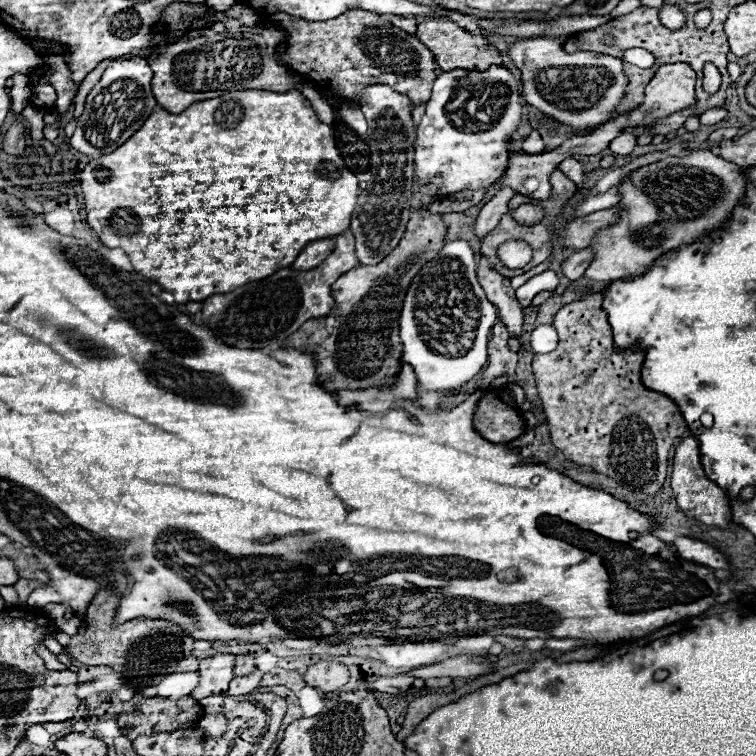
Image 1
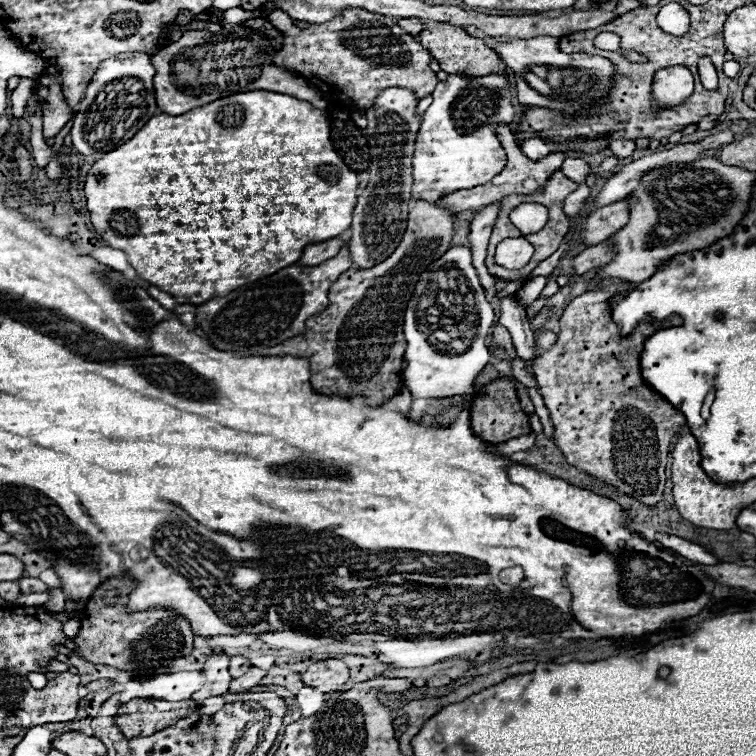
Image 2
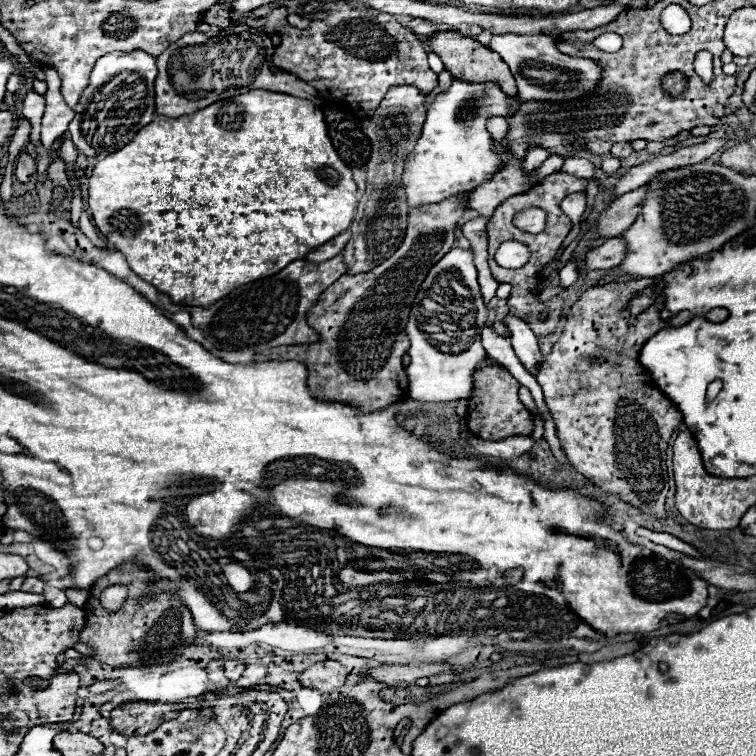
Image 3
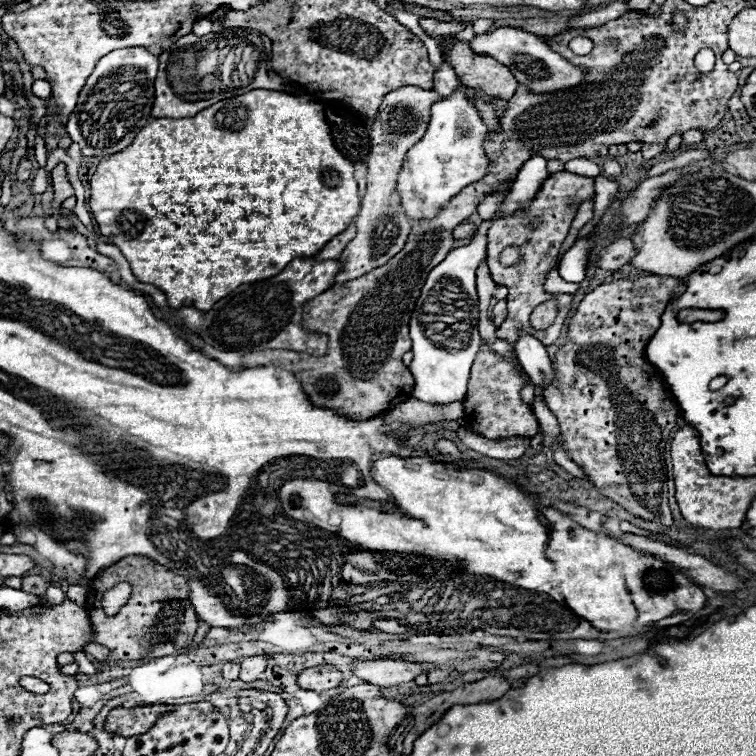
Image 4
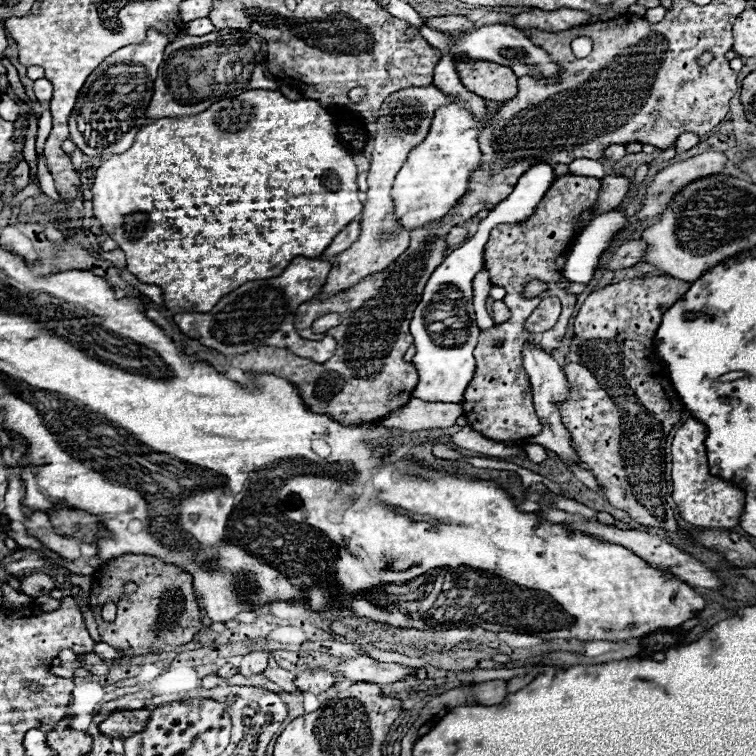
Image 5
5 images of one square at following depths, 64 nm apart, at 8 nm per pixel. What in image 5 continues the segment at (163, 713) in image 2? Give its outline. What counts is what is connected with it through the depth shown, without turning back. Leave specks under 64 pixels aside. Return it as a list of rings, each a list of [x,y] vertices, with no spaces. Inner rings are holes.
[[[132,710],[132,712],[112,712],[104,722],[100,722],[100,734],[108,738],[130,738],[132,734],[144,730],[150,710]]]

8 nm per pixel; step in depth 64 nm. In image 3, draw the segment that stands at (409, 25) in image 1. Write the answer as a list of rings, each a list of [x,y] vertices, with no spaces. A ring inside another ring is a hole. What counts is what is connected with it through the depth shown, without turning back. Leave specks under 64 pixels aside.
[[[410,20],[410,22],[406,24],[406,28],[410,28],[414,34],[426,34],[426,36],[430,36],[430,34],[448,30],[448,24],[442,26],[442,24],[432,24],[432,22],[428,22],[428,20]]]

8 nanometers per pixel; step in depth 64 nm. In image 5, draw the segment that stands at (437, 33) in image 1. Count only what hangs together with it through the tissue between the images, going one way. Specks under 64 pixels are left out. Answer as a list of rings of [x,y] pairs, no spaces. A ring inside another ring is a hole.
[[[456,62],[462,84],[492,102],[508,102],[518,94],[518,78],[508,66],[496,62]]]

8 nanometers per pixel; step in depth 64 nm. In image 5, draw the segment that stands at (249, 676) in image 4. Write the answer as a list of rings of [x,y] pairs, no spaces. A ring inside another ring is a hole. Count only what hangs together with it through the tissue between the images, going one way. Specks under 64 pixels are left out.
[[[254,650],[254,652],[248,652],[248,654],[242,656],[240,672],[242,672],[244,676],[260,674],[260,672],[264,672],[264,668],[268,666],[268,658],[270,658],[270,652],[266,652],[266,650]]]

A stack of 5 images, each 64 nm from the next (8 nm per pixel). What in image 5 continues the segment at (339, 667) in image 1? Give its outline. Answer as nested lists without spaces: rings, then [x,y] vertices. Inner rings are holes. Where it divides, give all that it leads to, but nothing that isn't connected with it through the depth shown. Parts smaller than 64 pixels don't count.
[[[306,670],[294,680],[294,686],[302,692],[320,694],[320,692],[328,690],[332,686],[332,682],[334,682],[334,676],[326,670]]]

